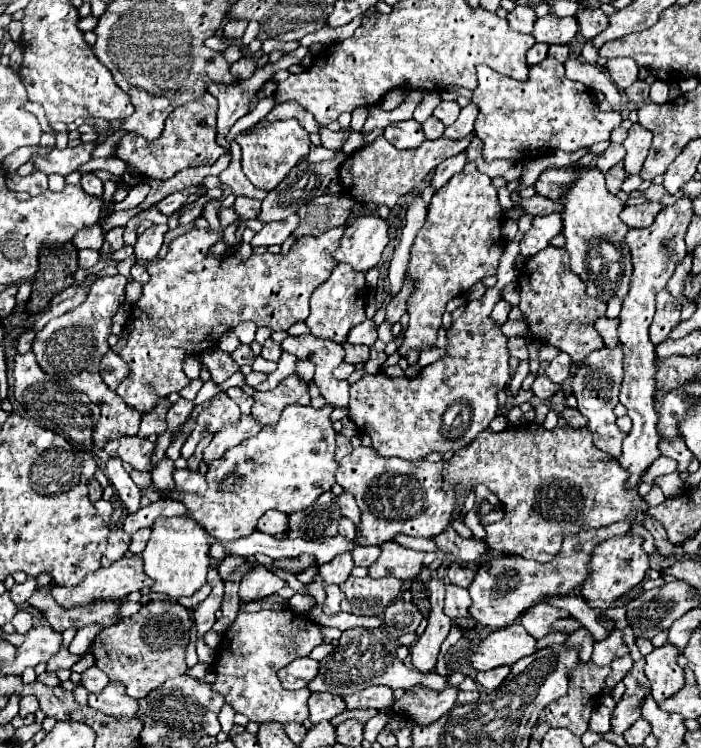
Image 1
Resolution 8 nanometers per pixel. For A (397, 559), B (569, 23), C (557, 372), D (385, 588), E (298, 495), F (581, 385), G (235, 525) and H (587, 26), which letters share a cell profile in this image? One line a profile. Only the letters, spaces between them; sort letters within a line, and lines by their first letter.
A
B
C
D
E G
F
H

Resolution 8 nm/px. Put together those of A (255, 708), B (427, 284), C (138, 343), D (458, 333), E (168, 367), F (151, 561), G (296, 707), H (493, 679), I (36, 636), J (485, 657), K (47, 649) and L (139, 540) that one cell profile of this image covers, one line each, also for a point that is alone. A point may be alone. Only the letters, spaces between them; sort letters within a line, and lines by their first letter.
A G
B
C E
D
F
H
I K
J
L

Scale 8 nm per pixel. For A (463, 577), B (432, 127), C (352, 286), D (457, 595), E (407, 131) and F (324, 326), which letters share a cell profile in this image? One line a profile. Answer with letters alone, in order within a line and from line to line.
A
B
C F
D
E

